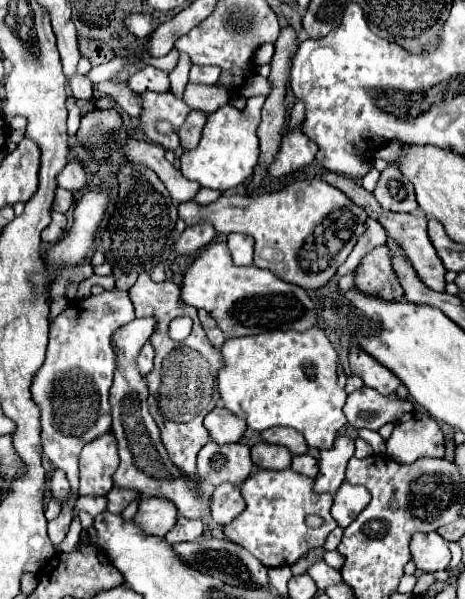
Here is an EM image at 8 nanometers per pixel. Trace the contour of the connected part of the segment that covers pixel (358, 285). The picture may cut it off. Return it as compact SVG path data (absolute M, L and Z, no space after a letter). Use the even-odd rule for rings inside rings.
M376 246L368 252L356 268L354 288L362 294L388 300L388 302L402 302L404 290L402 284L392 268L388 246Z

